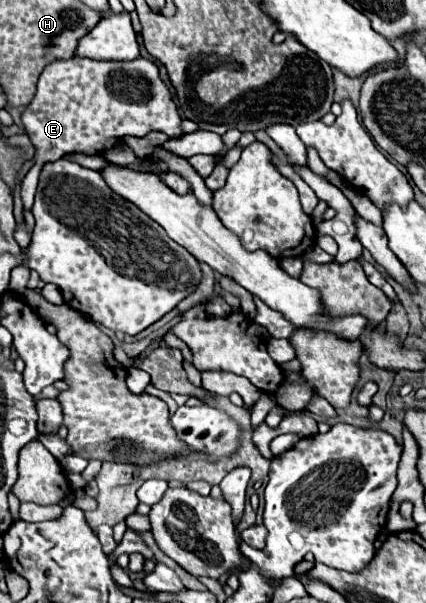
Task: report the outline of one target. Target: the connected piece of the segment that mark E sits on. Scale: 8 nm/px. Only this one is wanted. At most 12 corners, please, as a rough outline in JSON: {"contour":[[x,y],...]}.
{"contour":[[50,63],[22,123],[36,163],[182,133],[156,63]]}

